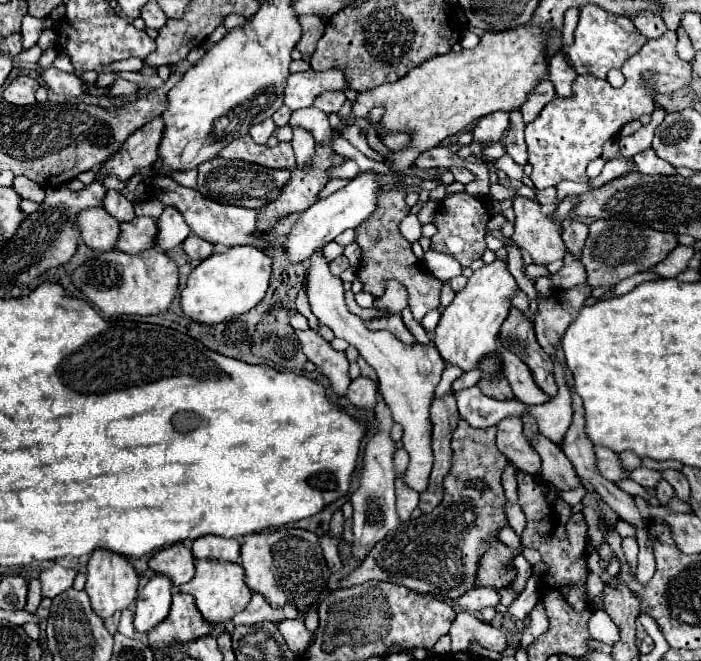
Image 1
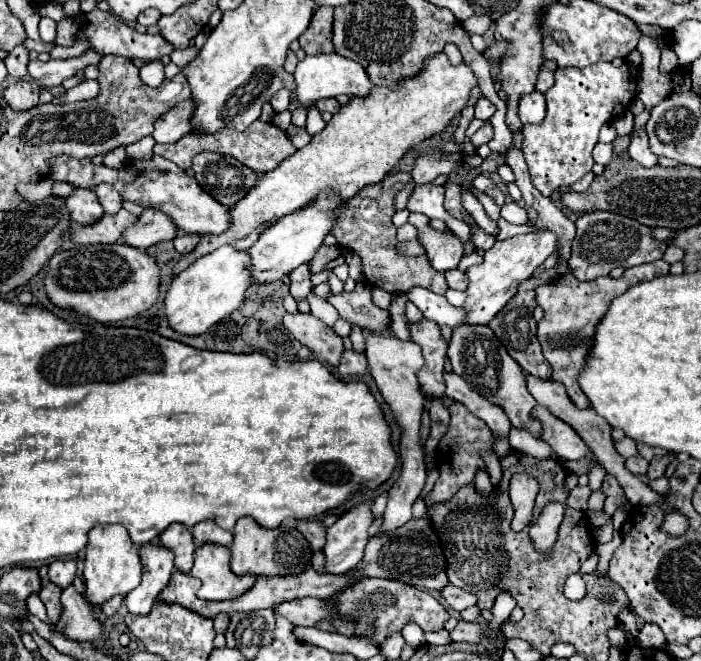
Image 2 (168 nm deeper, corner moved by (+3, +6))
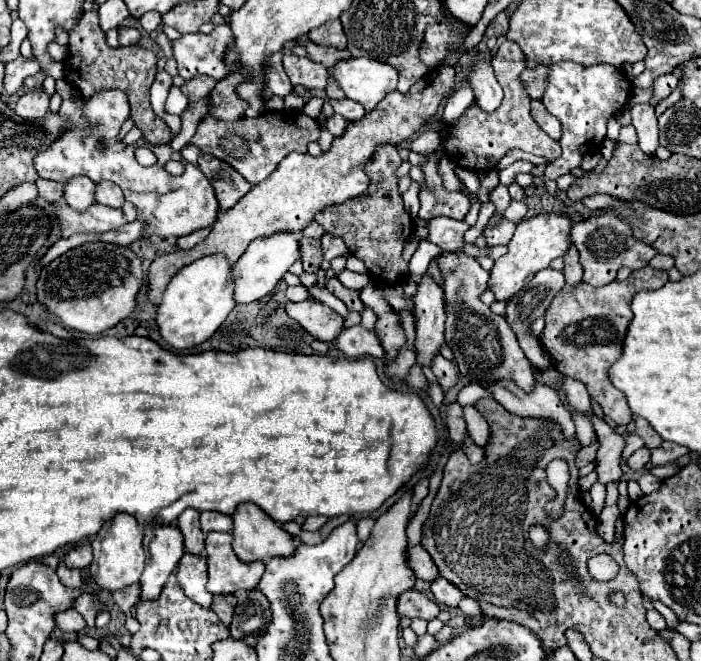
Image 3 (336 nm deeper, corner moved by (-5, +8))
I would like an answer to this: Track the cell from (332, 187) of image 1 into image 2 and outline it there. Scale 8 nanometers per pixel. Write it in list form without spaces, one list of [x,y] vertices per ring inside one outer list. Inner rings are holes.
[[[516,202],[502,206],[502,218],[504,218],[506,222],[510,222],[510,224],[528,224],[526,210],[520,208]]]

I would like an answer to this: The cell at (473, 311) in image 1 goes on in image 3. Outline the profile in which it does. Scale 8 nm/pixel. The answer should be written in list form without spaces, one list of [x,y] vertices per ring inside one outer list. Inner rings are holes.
[[[536,214],[518,222],[508,252],[494,262],[490,272],[490,290],[496,294],[496,300],[512,298],[534,278],[536,272],[548,268],[554,258],[564,256],[572,244],[570,228],[572,220],[566,214]]]

